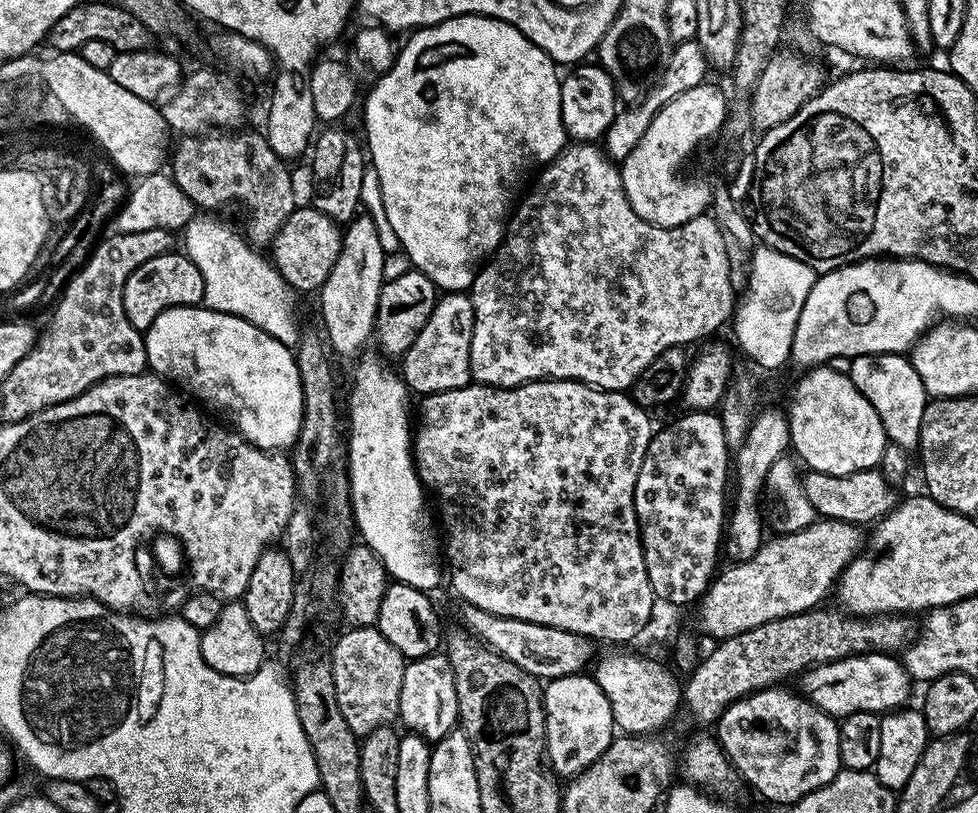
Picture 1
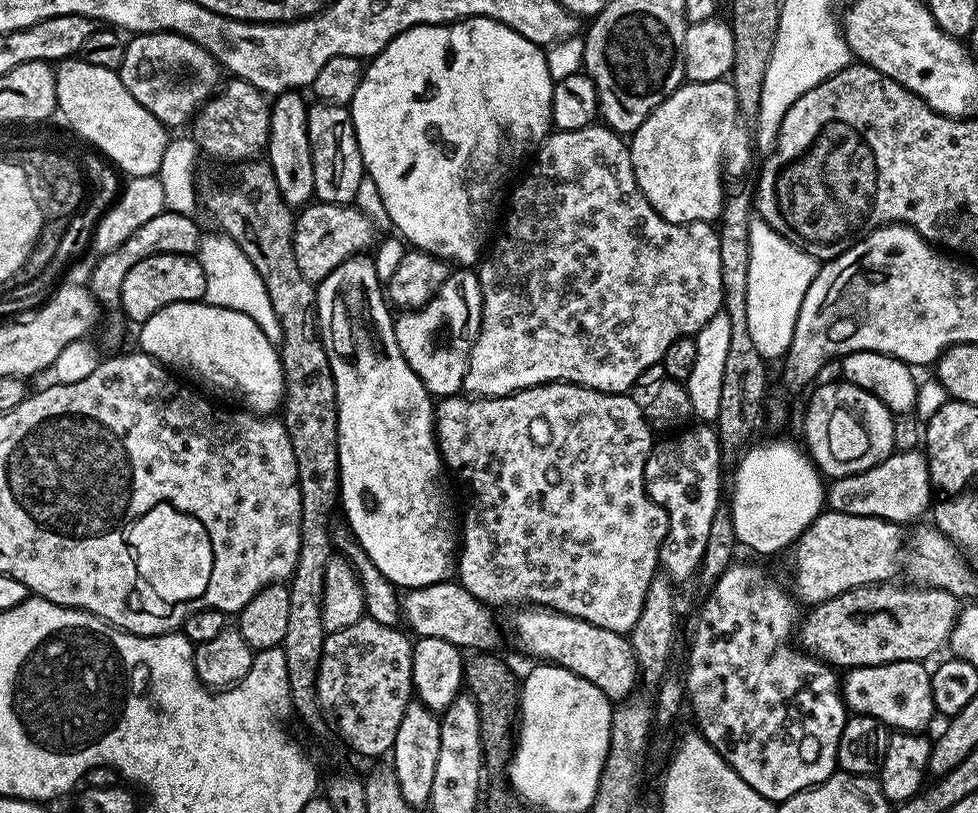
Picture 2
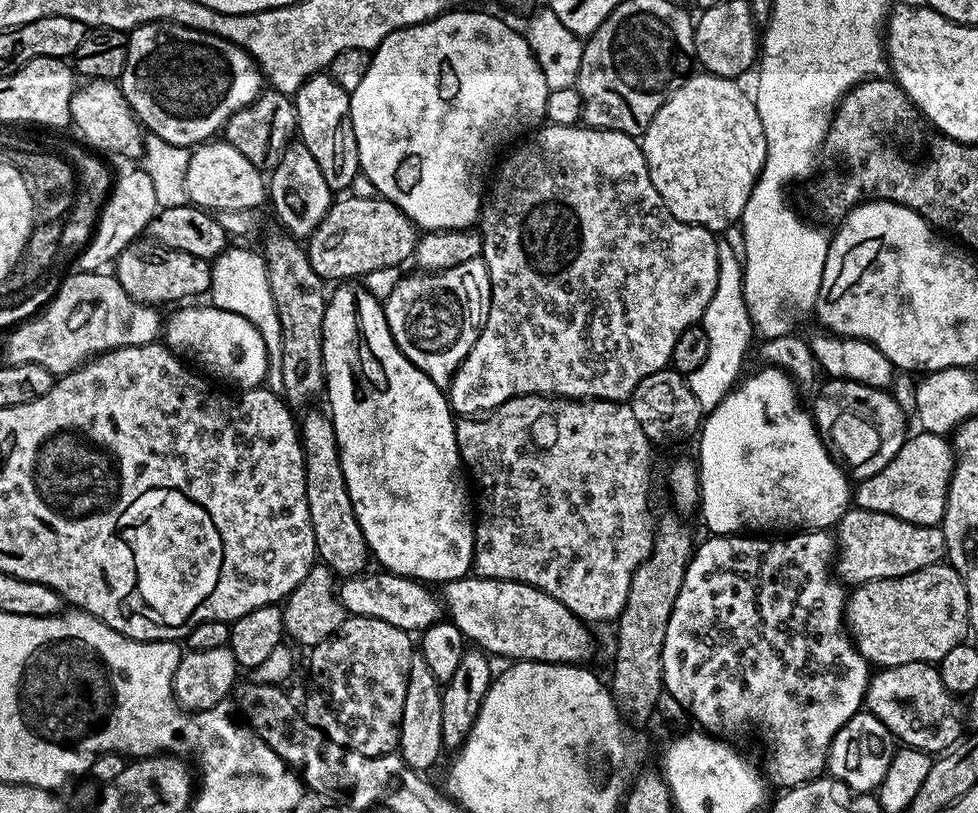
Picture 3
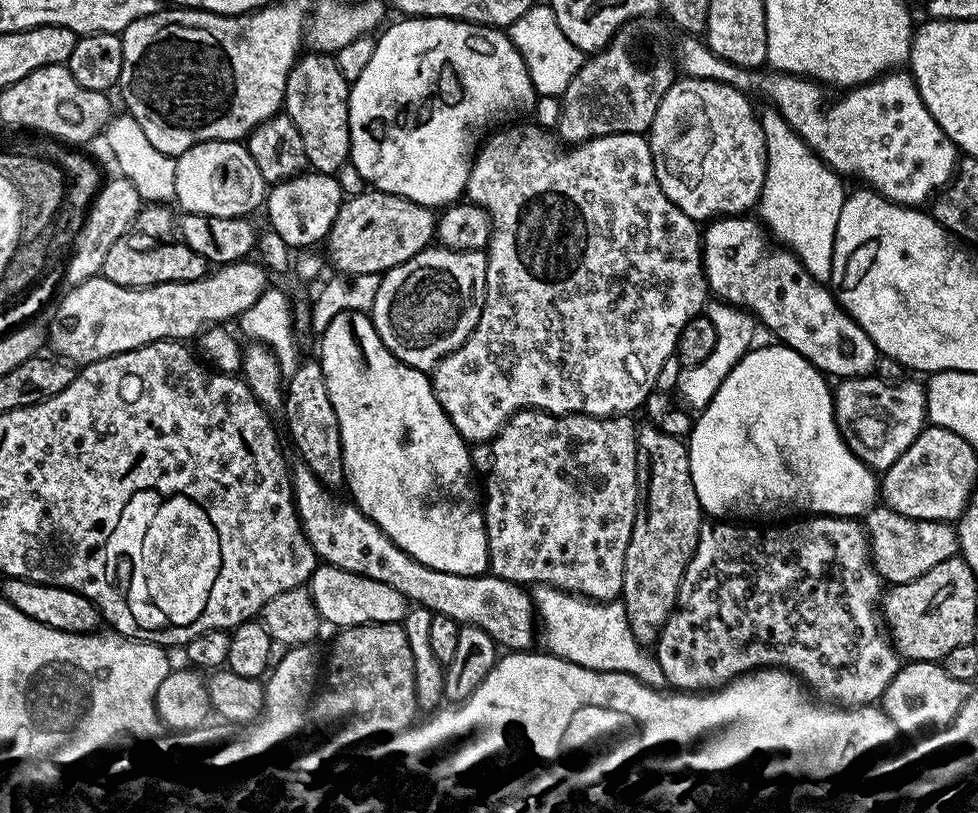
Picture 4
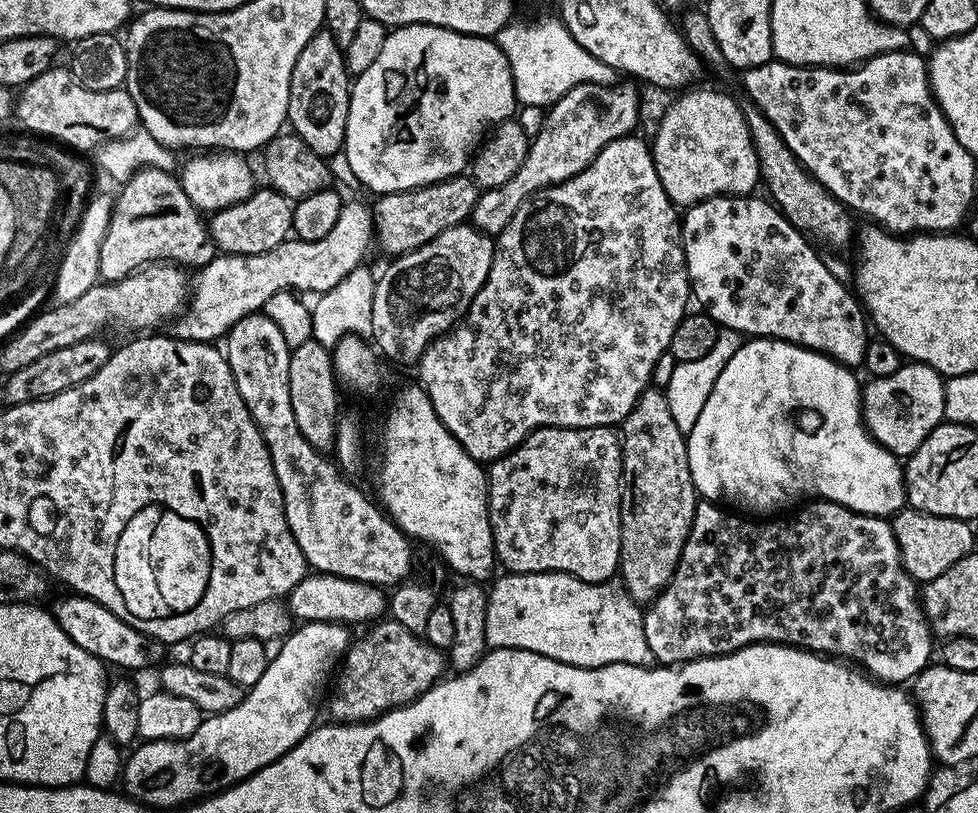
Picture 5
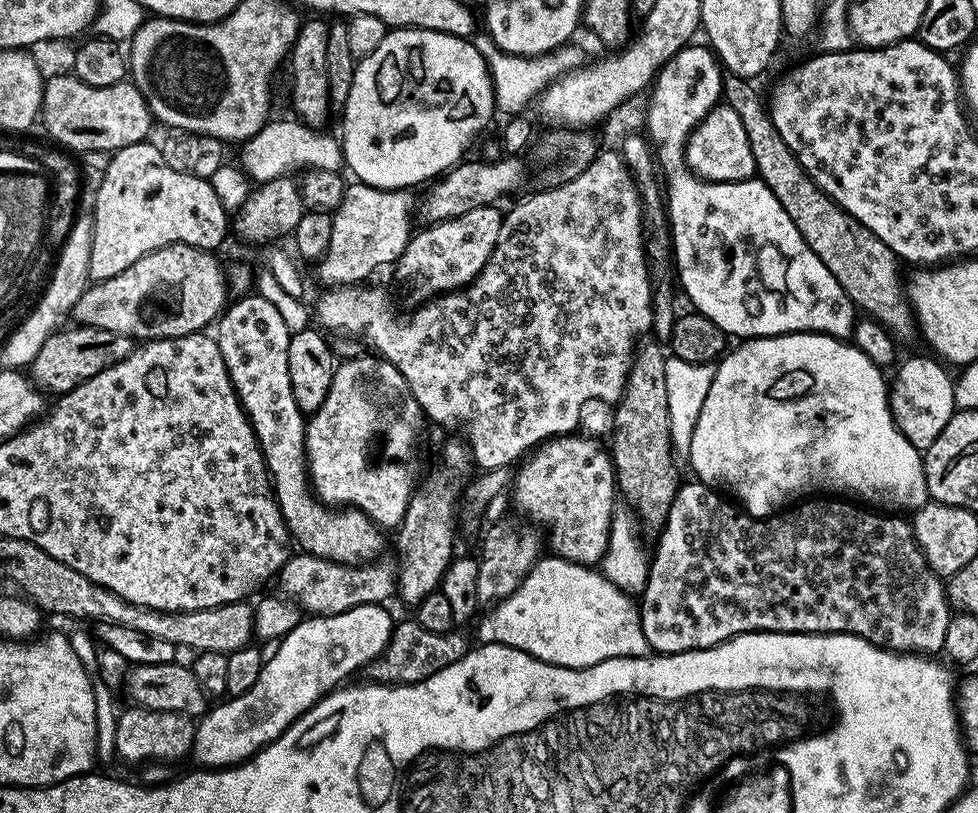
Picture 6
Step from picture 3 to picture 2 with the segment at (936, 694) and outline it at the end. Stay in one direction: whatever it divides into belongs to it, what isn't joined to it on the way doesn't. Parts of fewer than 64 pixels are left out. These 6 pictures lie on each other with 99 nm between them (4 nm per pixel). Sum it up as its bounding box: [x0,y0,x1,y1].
[842,660,936,733]

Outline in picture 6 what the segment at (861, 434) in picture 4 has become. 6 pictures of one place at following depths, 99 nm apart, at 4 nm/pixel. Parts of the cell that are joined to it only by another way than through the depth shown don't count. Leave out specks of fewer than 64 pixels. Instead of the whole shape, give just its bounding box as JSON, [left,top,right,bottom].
[888,356,957,450]

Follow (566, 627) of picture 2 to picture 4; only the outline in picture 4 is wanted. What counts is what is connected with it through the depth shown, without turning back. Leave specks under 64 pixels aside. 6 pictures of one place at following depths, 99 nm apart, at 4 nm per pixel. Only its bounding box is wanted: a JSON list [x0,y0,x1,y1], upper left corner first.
[290,463,538,652]

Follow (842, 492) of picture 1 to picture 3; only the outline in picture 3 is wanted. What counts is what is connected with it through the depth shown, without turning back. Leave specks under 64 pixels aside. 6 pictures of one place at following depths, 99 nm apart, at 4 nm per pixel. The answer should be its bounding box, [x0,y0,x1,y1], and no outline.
[855,430,956,526]

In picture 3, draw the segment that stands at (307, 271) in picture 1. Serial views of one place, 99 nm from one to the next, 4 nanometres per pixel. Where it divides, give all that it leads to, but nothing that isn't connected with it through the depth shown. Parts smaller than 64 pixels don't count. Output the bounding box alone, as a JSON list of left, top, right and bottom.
[306,194,418,282]

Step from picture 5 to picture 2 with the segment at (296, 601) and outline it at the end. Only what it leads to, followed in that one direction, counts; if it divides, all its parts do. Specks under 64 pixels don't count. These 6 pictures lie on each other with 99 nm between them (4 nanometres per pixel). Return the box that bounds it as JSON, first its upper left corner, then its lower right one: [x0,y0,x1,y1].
[402,578,500,650]

